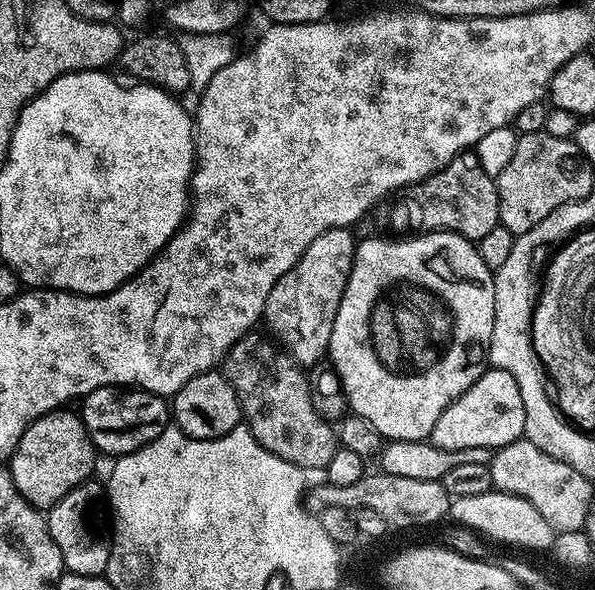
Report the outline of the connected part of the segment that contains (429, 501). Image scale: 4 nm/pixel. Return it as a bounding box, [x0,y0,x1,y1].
[310,473,452,528]

